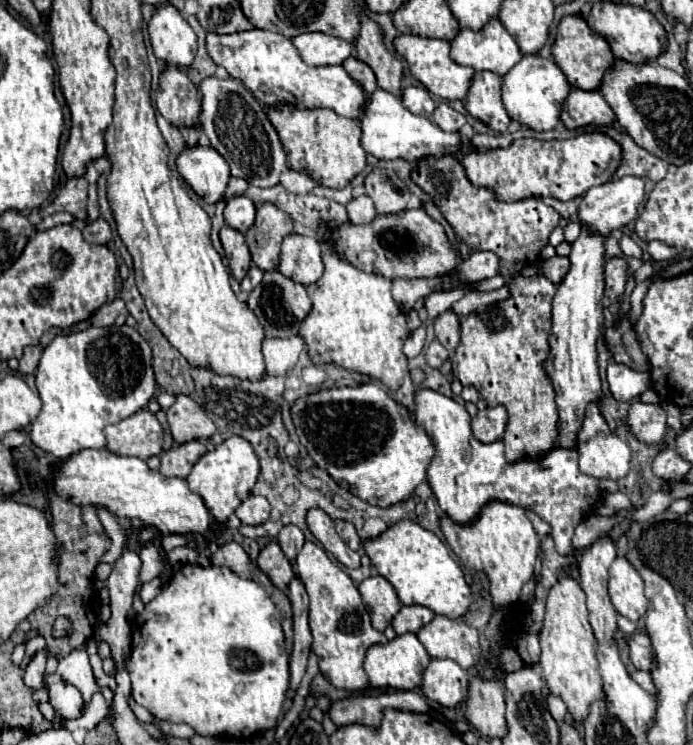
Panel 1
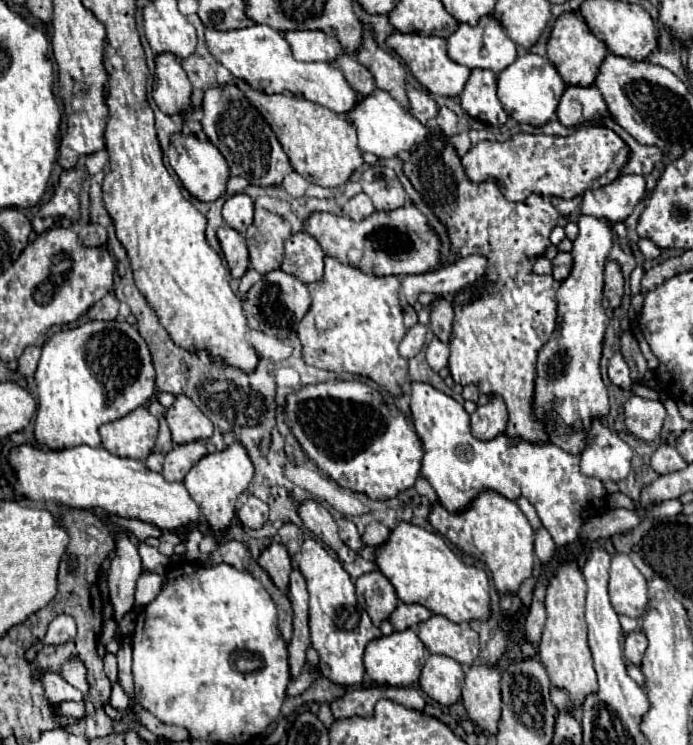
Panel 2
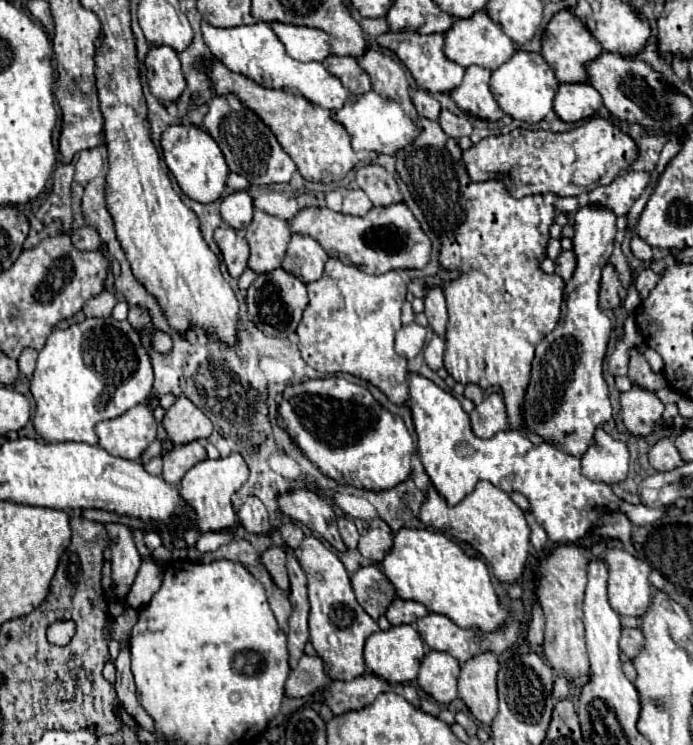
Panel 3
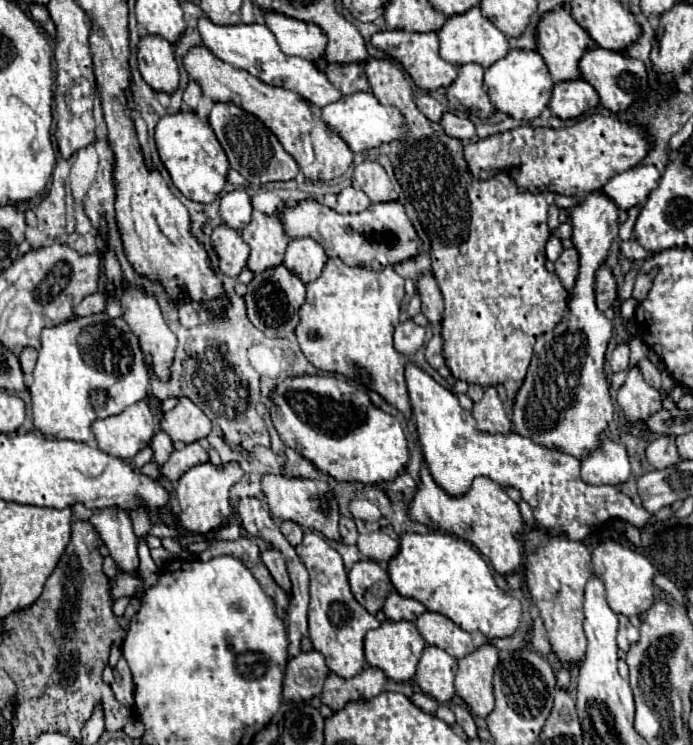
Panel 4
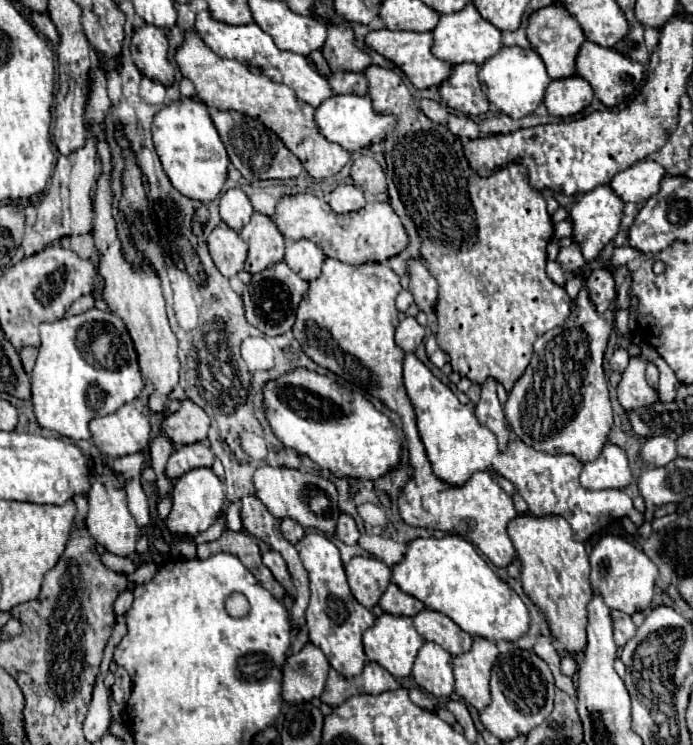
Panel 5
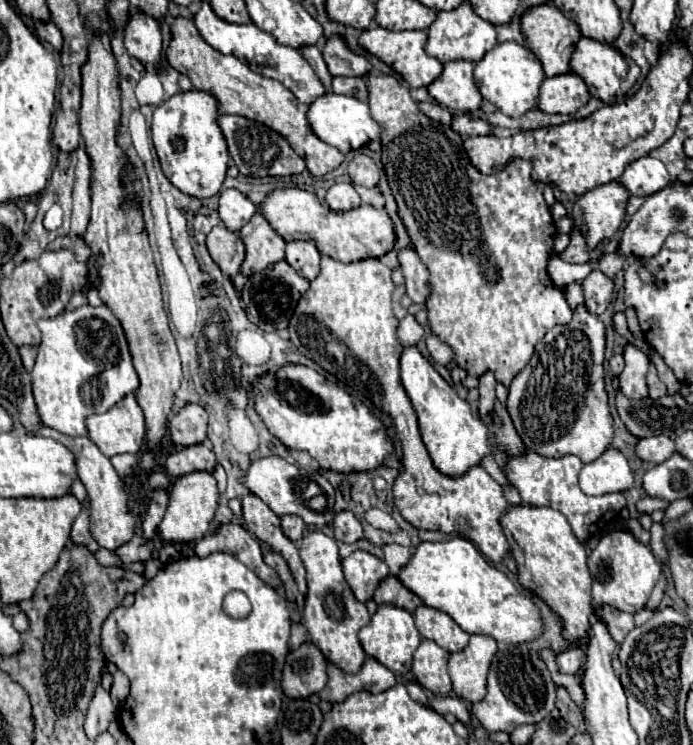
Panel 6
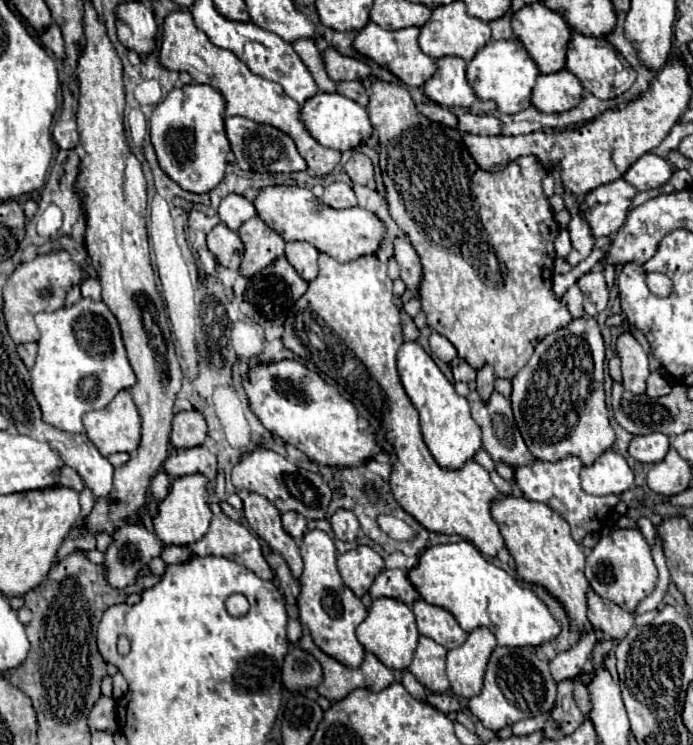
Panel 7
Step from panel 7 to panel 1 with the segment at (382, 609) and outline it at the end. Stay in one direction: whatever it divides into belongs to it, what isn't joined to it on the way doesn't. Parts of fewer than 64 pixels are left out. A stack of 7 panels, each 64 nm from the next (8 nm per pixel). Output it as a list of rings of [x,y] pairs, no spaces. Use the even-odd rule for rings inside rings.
[[[400,634],[394,640],[388,640],[386,644],[374,644],[366,652],[364,670],[368,674],[368,680],[374,688],[380,690],[414,690],[420,686],[422,672],[426,670],[430,662],[430,654],[424,650],[422,642],[416,638],[416,634]]]

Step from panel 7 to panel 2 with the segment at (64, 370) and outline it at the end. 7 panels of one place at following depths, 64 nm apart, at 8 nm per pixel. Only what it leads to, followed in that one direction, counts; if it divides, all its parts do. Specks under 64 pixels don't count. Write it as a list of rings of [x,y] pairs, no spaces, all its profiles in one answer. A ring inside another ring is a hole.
[[[90,320],[82,326],[60,330],[42,346],[42,356],[34,374],[34,394],[38,400],[34,434],[42,446],[52,450],[80,444],[98,446],[102,442],[98,434],[100,424],[126,416],[136,406],[146,404],[148,398],[154,394],[154,366],[148,346],[138,330],[128,322]]]

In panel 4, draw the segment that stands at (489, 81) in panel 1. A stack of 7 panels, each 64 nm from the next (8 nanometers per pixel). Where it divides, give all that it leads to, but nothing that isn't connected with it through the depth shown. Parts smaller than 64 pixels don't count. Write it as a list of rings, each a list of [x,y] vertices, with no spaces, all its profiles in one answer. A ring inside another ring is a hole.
[[[462,64],[458,70],[458,78],[446,86],[446,98],[448,104],[460,112],[466,112],[470,116],[488,118],[494,112],[494,106],[484,92],[482,86],[484,68],[478,64]]]

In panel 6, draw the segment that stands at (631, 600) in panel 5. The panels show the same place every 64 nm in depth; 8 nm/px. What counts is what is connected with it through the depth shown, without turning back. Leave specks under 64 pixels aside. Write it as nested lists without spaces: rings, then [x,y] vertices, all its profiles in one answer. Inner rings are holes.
[[[616,530],[606,534],[588,556],[588,572],[592,576],[592,598],[596,604],[610,604],[622,612],[634,614],[644,608],[652,588],[656,586],[660,566],[652,556],[650,546],[636,540],[628,530]]]

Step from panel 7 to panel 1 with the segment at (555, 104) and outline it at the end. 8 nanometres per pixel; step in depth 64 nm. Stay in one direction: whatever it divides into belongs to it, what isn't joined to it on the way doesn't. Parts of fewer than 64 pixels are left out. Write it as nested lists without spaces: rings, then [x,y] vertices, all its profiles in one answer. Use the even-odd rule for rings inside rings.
[[[570,90],[560,120],[566,128],[582,128],[582,126],[608,126],[616,122],[616,116],[608,102],[602,98],[598,90]]]

